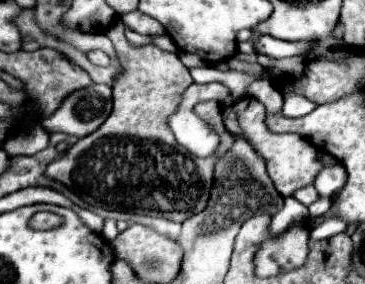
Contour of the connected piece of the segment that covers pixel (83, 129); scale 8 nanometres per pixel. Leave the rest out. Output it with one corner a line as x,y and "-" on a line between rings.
92,84
68,94
58,110
46,116
40,126
52,132
64,132
70,136
88,136
92,134
112,110
112,90
106,84

